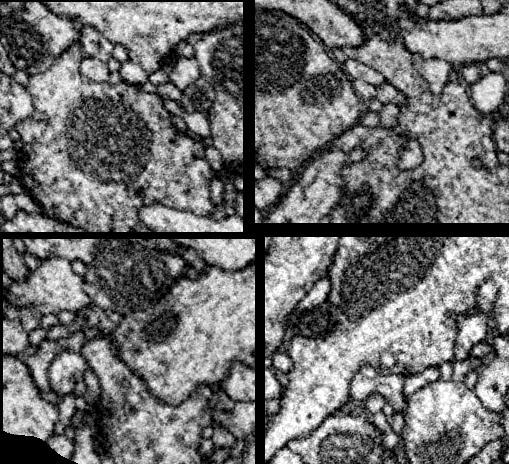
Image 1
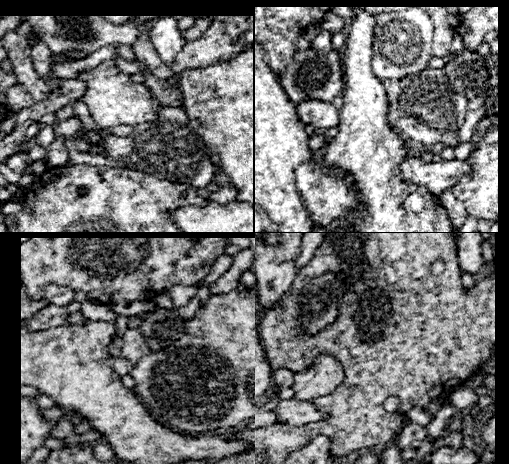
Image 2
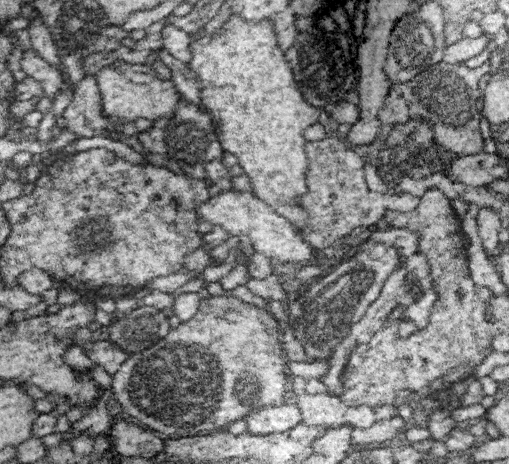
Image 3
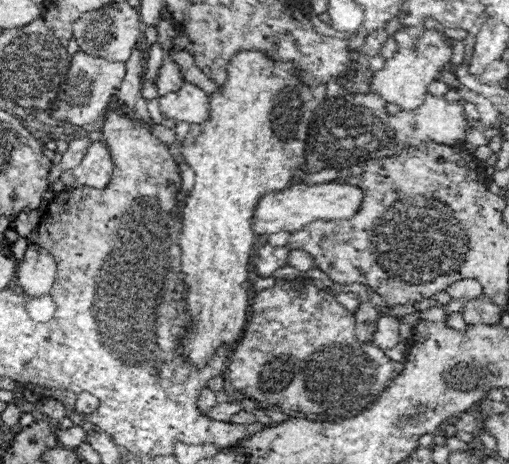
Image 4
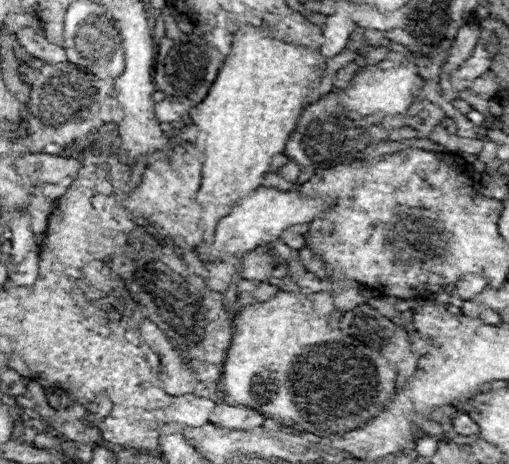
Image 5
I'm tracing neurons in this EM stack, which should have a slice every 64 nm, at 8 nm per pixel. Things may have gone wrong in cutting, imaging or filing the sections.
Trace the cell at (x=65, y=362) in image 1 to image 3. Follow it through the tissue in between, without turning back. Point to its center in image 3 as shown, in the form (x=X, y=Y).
(x=176, y=42)

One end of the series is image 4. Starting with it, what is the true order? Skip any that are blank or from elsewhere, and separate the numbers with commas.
4, 1, 2, 5, 3

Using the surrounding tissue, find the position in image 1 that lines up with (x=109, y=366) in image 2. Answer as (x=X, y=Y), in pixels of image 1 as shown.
(x=174, y=36)

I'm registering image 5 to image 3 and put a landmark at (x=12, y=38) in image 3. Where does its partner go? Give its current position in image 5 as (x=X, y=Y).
(x=496, y=38)

